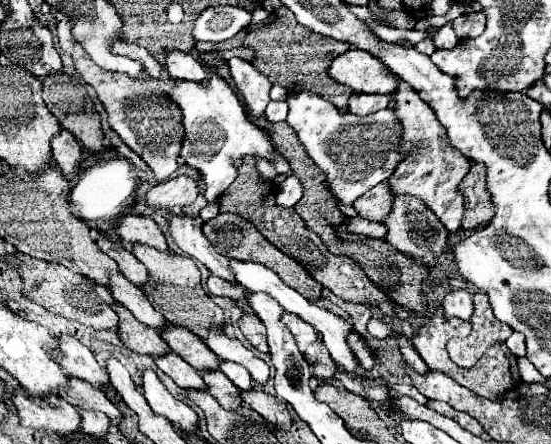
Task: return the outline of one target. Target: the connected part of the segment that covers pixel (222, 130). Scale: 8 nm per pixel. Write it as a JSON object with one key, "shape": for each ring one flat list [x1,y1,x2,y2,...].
{"shape":[[208,69,206,83,190,83,184,79,158,79,158,85,166,95,170,95,172,103,178,105,182,111,182,127,184,127,184,141,180,155,186,161,186,165,198,169,202,173,206,191,204,197,208,201,216,201,224,189,232,183,232,163,236,159,242,159,244,155,256,155,256,167,262,175,262,179,270,181,276,177,274,167,266,161,272,157,272,143,268,135,254,125,246,115,240,99,230,89,230,85,220,77,218,71]]}

